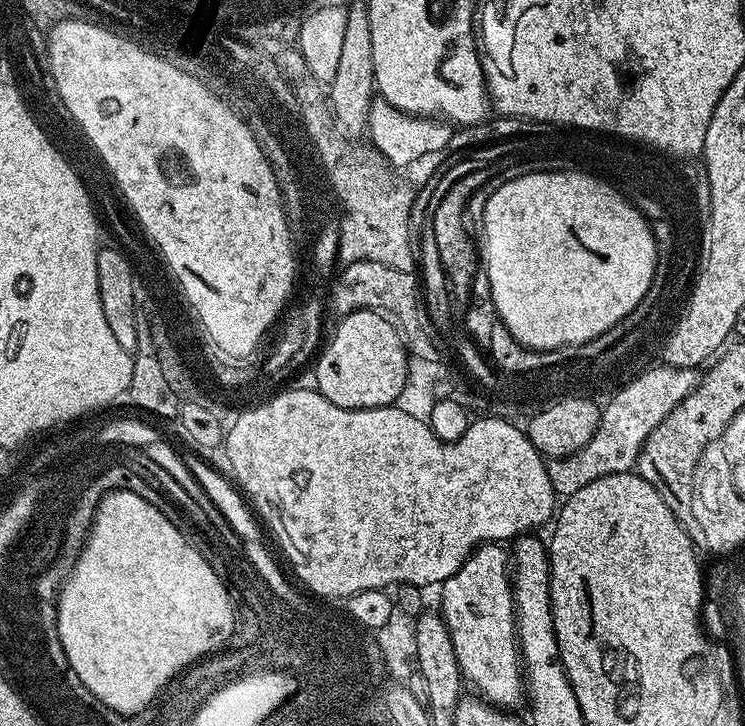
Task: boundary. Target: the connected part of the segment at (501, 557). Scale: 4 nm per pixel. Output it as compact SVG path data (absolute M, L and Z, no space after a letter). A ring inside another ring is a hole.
M496 542L481 544L438 588L438 611L450 629L463 683L467 687L469 684L479 699L505 710L515 709L515 704L526 696L512 590L510 552Z

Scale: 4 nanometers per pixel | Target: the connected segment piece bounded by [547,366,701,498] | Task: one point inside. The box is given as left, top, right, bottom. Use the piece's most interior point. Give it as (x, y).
(634, 412)

